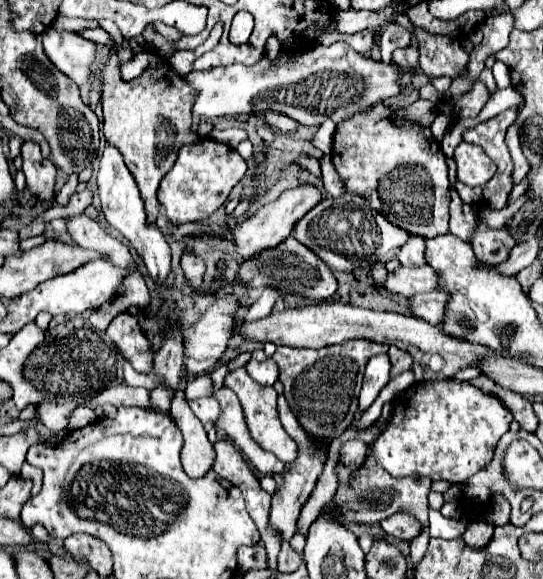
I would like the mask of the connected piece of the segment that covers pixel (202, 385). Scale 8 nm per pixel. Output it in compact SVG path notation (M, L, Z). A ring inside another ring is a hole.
M208 373L196 375L186 385L186 399L196 399L196 397L204 397L204 395L212 395L212 379Z

